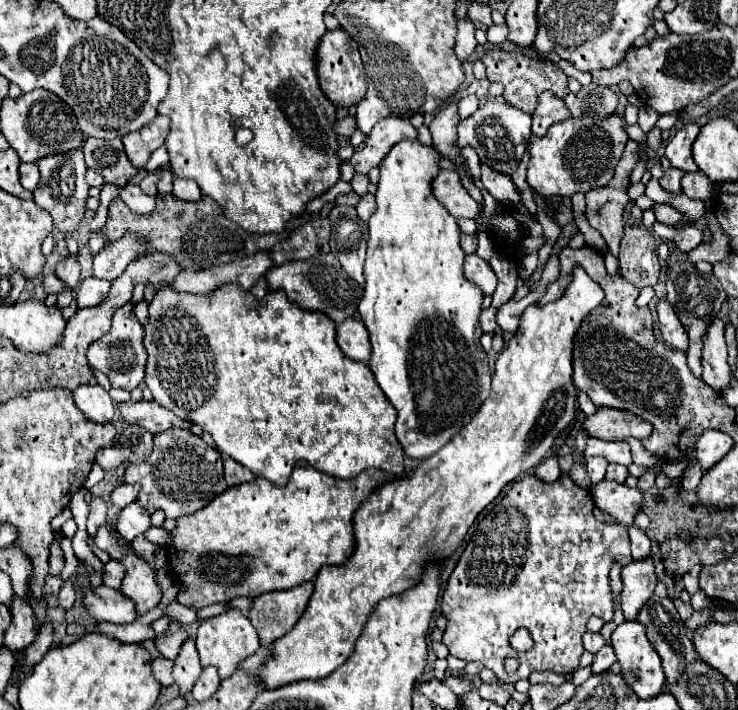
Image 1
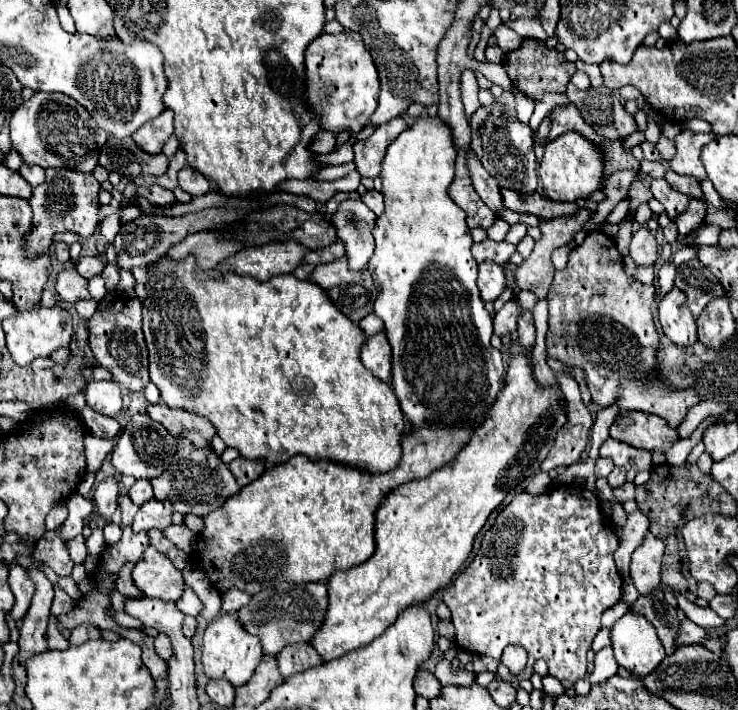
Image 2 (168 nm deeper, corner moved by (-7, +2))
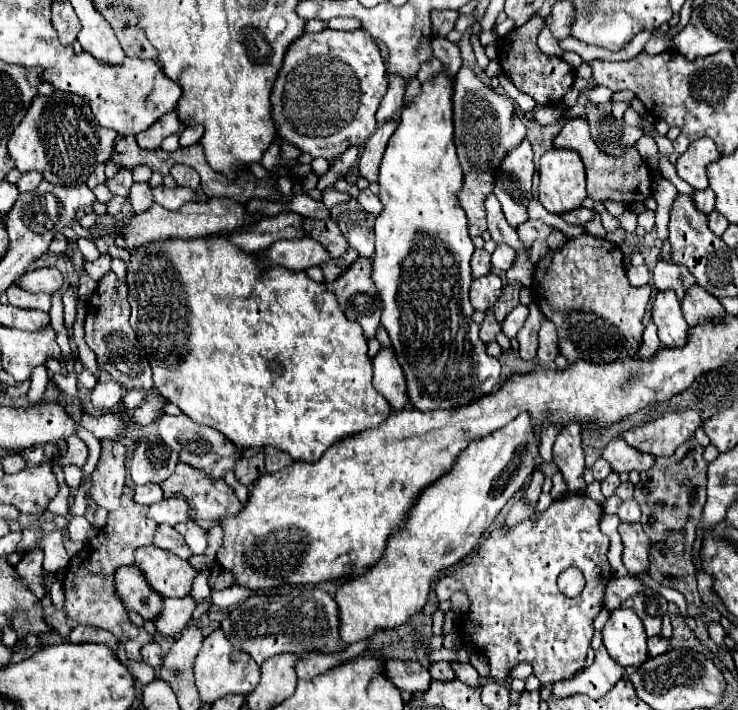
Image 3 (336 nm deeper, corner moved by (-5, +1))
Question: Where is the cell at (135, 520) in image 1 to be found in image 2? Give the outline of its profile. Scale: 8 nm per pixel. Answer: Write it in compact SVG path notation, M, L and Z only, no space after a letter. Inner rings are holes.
M148 500L140 506L138 514L134 516L134 522L132 522L132 530L134 532L142 532L142 530L152 530L152 528L158 528L158 530L164 530L166 526L170 526L170 516L172 516L172 506L170 502L160 502L160 500Z

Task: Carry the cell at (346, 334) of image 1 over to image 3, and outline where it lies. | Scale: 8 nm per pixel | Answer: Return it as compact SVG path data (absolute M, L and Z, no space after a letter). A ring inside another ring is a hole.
M380 349L380 353L372 359L374 367L374 387L384 395L394 411L404 409L406 401L406 379L402 367L392 349Z

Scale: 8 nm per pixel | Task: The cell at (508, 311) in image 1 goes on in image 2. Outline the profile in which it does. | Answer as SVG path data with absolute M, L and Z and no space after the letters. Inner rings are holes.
M522 308L520 312L520 320L518 320L518 340L522 346L530 348L534 346L534 322L532 322L532 312L528 312L526 308Z

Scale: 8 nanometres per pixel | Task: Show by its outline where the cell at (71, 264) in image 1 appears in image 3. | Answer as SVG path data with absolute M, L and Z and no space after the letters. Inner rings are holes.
M100 255L96 261L88 261L86 263L86 273L98 281L98 277L106 275L110 271L110 255Z

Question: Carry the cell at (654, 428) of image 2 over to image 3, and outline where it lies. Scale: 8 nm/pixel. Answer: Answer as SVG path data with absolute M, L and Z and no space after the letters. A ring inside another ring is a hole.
M698 411L664 413L656 421L626 431L622 439L630 441L630 445L642 453L650 453L654 457L670 457L694 435L702 423L702 413Z

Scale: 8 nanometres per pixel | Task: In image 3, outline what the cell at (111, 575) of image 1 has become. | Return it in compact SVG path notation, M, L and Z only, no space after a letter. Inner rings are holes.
M136 565L120 567L116 573L116 591L128 611L136 611L144 617L144 621L154 621L154 617L162 611L164 597L154 593L150 585L146 585L146 577Z

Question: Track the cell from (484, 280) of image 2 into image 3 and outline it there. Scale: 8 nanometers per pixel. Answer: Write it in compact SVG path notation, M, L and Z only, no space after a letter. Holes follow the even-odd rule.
M484 275L472 281L470 287L470 303L474 305L476 311L488 311L494 307L502 293L502 281L498 275Z

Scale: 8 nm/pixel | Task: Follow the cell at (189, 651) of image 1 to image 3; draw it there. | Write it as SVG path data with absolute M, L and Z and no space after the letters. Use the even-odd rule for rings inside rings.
M190 595L182 599L164 599L164 609L154 621L158 633L166 637L178 635L190 623L194 607L196 607L196 601Z

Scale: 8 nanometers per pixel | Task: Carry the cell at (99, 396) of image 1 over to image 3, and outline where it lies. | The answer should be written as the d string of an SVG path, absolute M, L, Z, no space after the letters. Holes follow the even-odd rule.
M98 381L92 391L92 405L98 411L114 409L122 399L122 387L116 381Z

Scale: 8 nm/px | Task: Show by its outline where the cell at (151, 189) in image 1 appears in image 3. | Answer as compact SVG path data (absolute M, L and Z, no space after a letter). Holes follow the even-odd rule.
M196 125L196 127L186 127L186 129L180 133L180 145L182 145L182 147L194 145L194 143L200 141L200 137L202 137L202 129L198 129L198 125Z

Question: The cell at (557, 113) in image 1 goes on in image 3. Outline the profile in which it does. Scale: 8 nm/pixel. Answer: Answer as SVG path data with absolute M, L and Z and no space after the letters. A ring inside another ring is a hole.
M576 117L564 123L562 131L554 139L554 147L572 149L582 157L586 167L586 183L588 183L586 191L588 191L588 197L594 201L618 201L618 203L634 205L634 203L644 203L652 195L652 181L654 181L652 171L646 165L646 161L640 157L640 153L634 147L630 147L626 155L622 157L610 157L602 153L598 145L594 143L594 139L590 137L588 123L582 117Z

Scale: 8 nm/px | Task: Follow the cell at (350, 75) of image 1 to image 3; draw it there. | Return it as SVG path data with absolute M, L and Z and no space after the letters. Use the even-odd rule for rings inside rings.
M364 29L304 33L290 43L270 95L278 137L328 161L352 145L364 145L376 131L376 111L388 89L386 73L380 51Z

